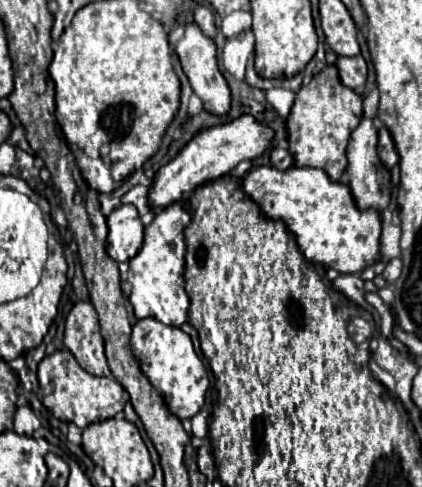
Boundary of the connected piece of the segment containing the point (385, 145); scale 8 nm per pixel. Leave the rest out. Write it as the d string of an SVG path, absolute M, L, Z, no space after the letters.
M380 125L378 129L378 153L386 167L394 167L398 163L398 151L394 151L394 139L390 139L390 131L386 131L386 125Z

